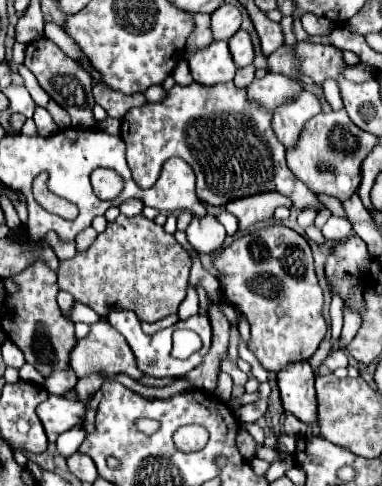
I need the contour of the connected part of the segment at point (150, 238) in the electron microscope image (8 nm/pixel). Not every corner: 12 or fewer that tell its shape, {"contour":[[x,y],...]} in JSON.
{"contour":[[119,215],[59,261],[59,289],[101,317],[155,323],[185,299],[189,253]]}

